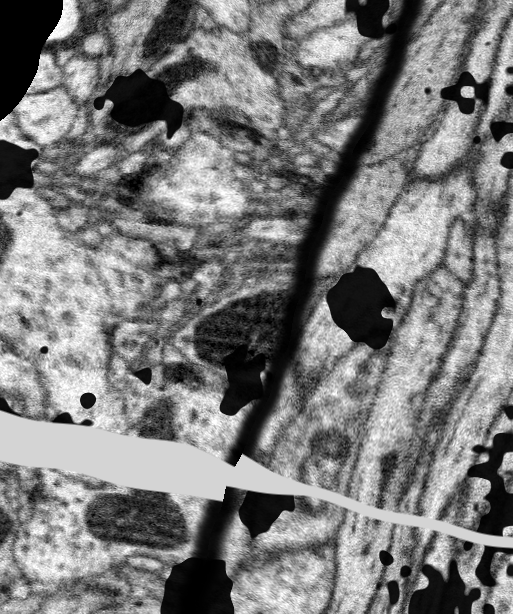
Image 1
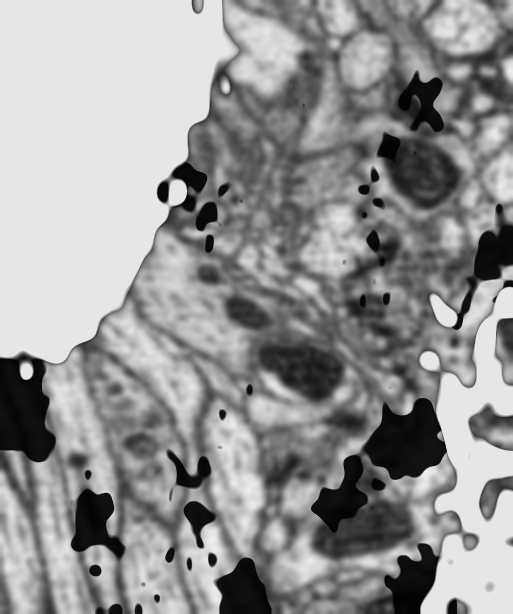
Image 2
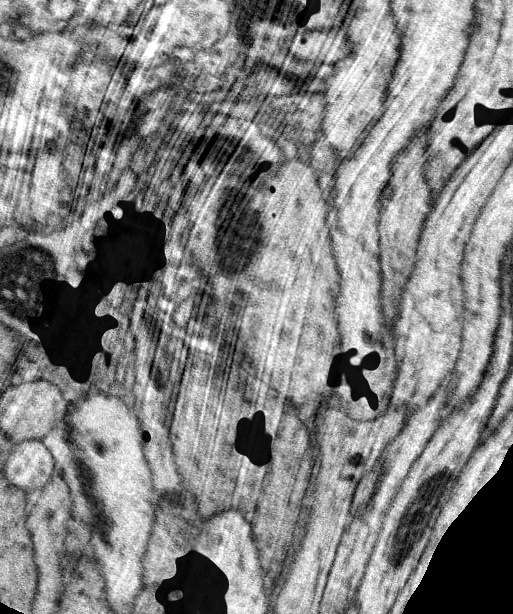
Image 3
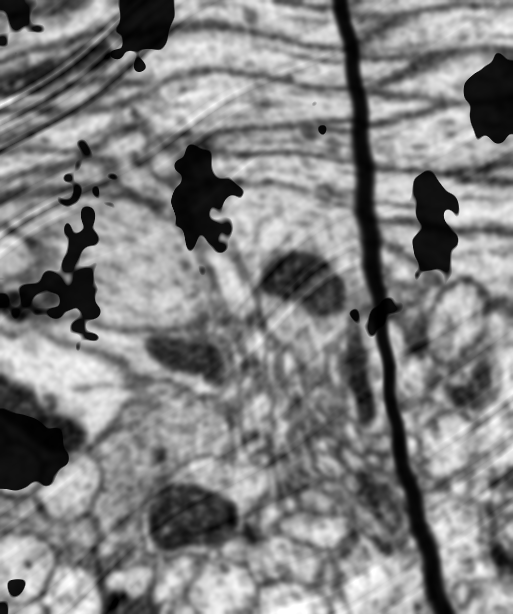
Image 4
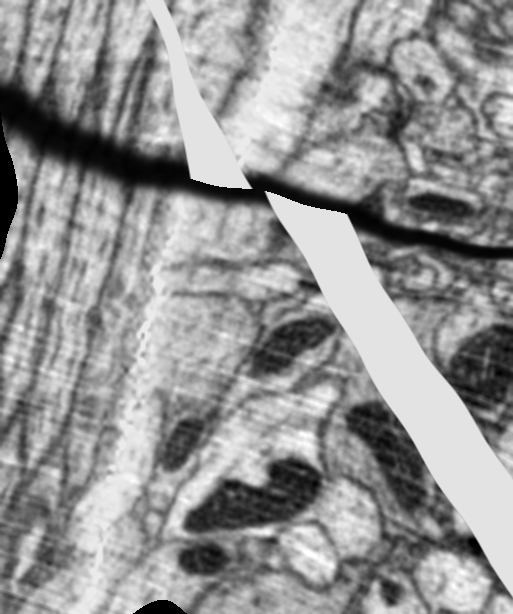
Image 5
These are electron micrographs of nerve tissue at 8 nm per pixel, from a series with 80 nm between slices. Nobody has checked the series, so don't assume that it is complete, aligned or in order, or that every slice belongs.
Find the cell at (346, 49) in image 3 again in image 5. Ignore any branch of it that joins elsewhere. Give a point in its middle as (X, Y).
(426, 78)

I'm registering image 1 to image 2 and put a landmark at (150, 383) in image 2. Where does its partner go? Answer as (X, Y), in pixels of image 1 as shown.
(332, 360)

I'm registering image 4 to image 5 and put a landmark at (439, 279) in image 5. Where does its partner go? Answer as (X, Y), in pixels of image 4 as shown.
(265, 430)

